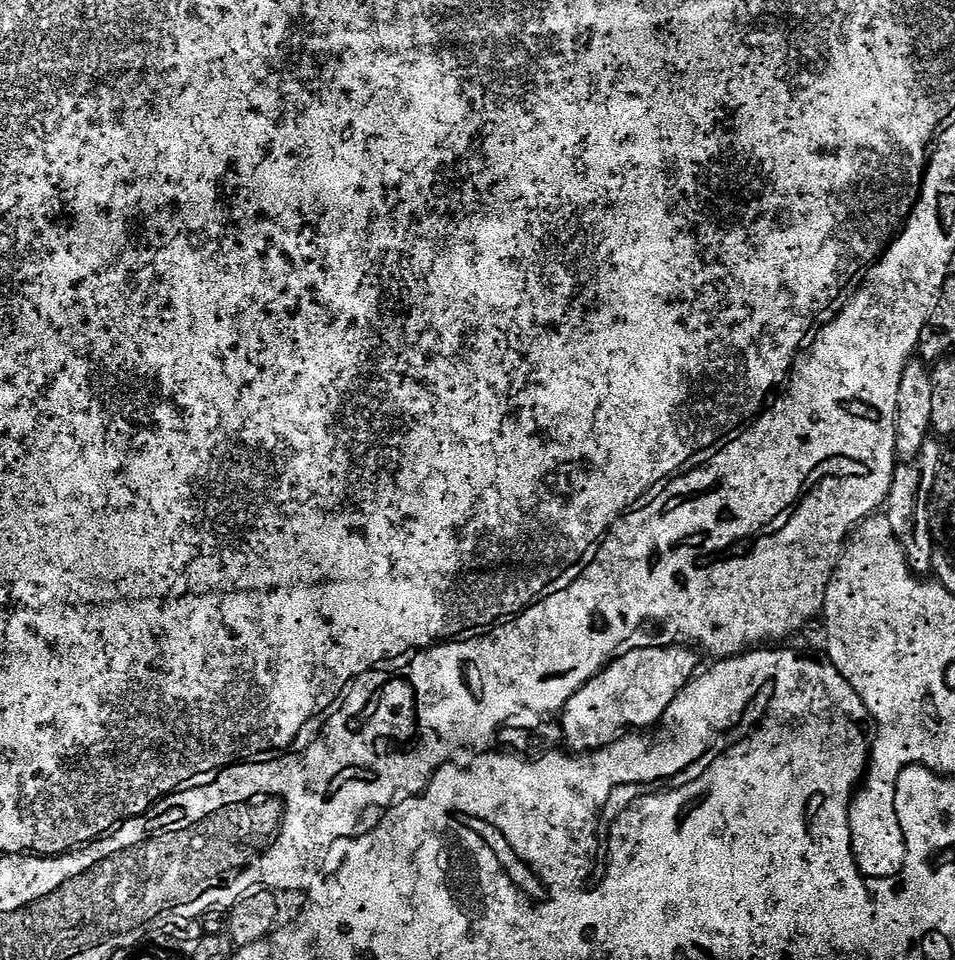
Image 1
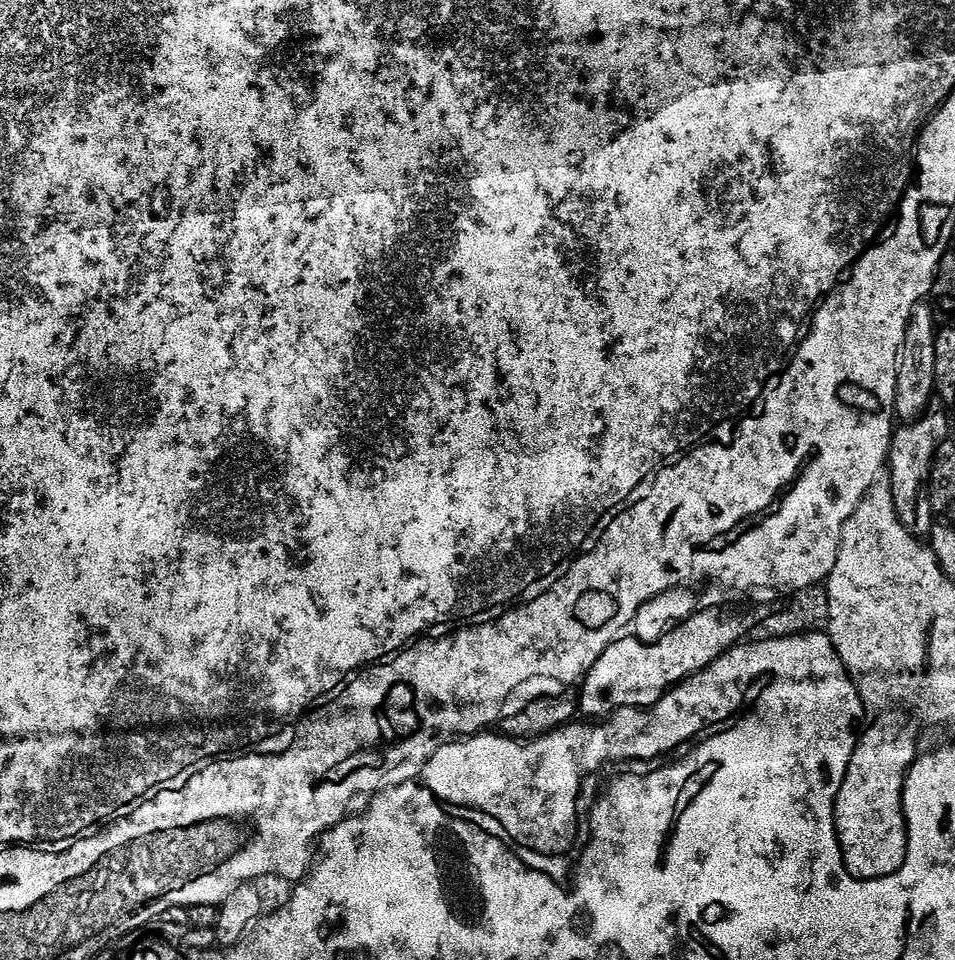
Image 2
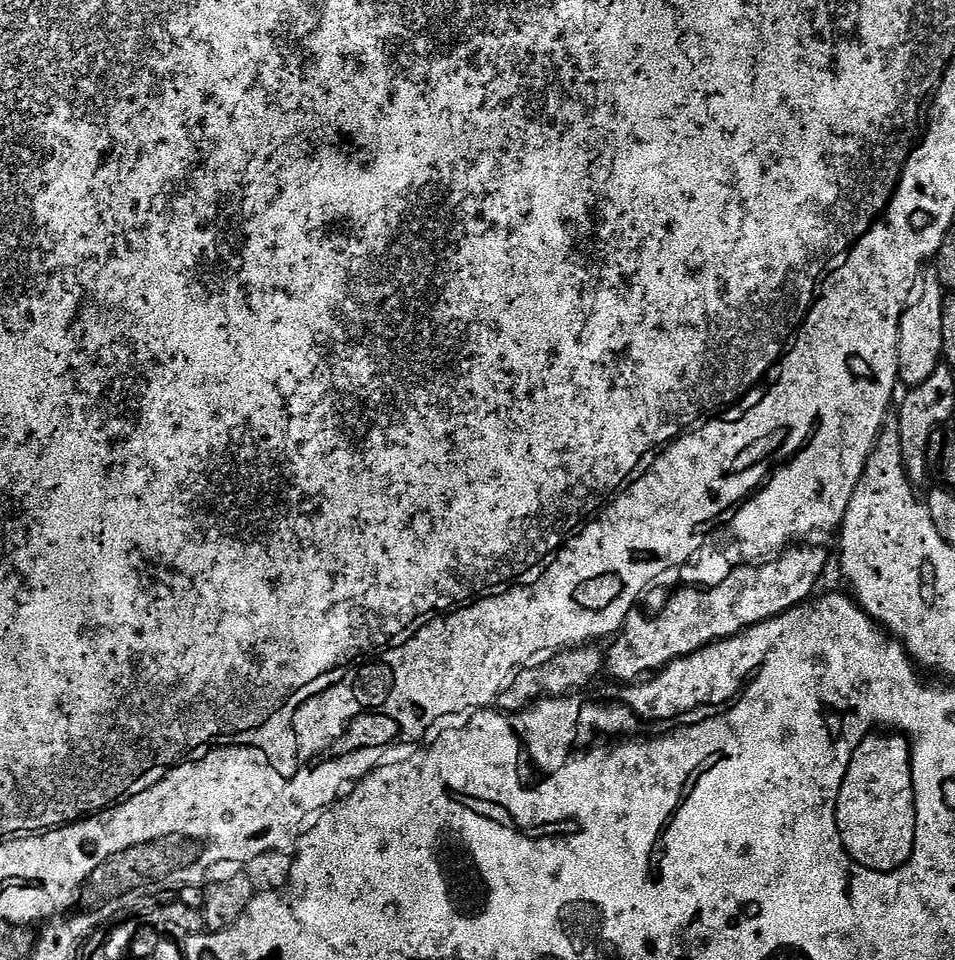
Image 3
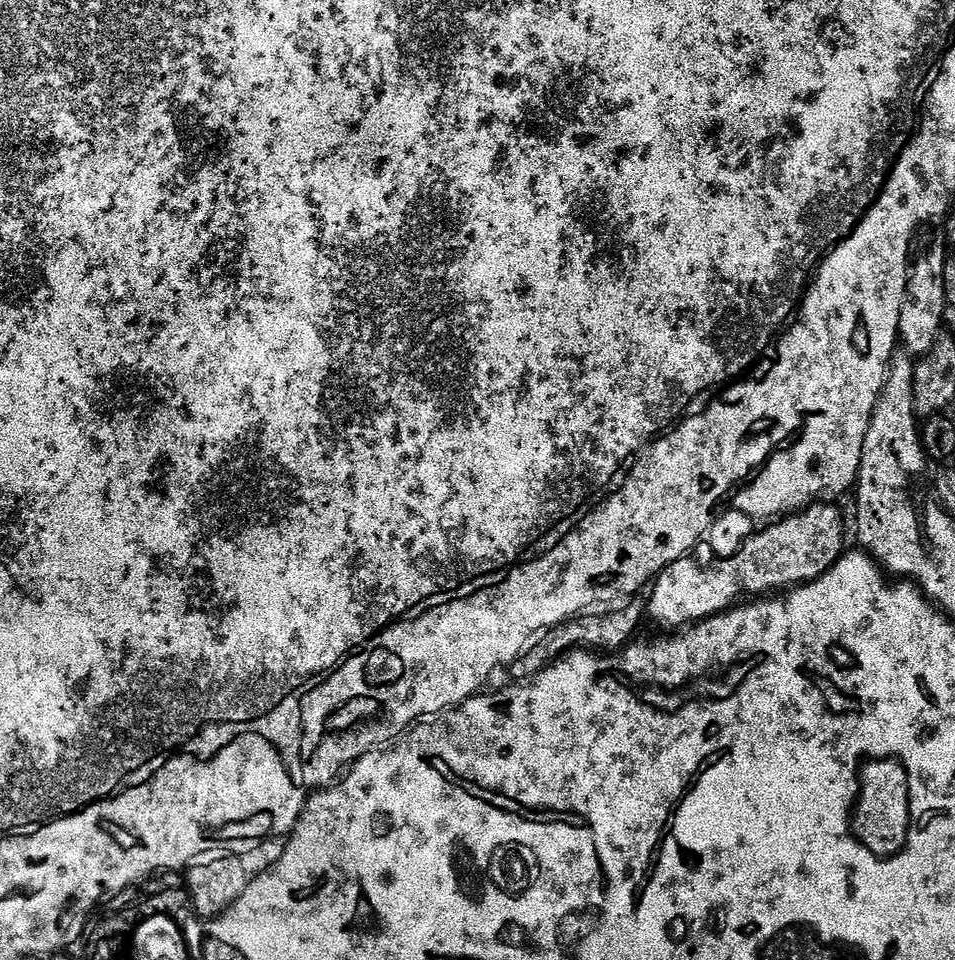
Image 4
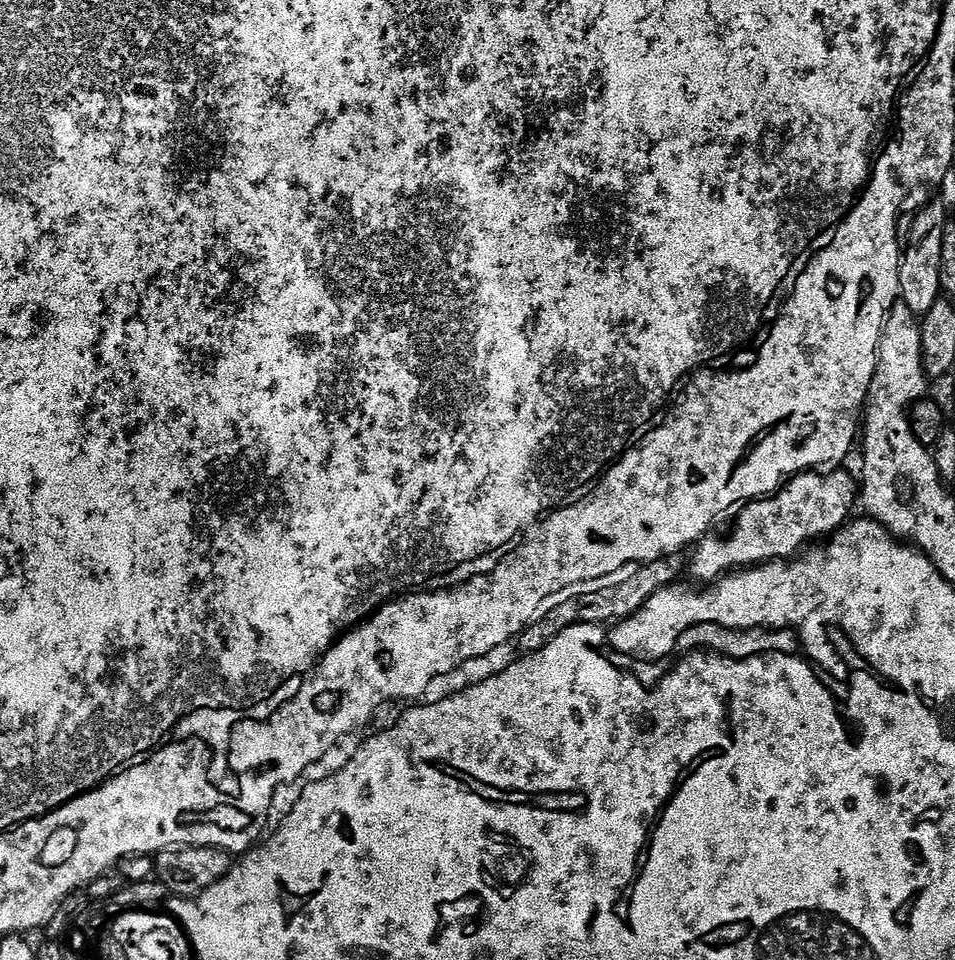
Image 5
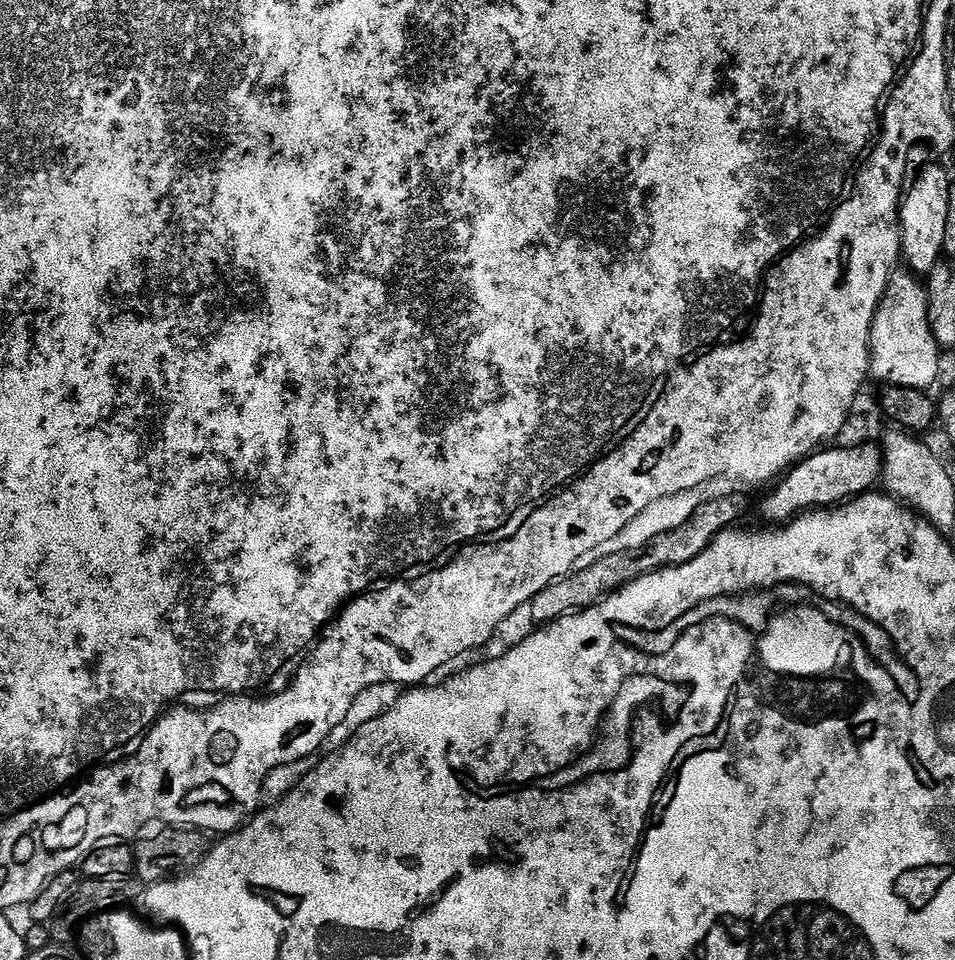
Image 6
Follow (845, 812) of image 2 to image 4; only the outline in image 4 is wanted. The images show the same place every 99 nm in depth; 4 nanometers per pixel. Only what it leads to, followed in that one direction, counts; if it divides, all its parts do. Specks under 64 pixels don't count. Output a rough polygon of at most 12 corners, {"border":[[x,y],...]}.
{"border":[[865,761],[850,828],[873,856],[907,840],[899,761]]}

